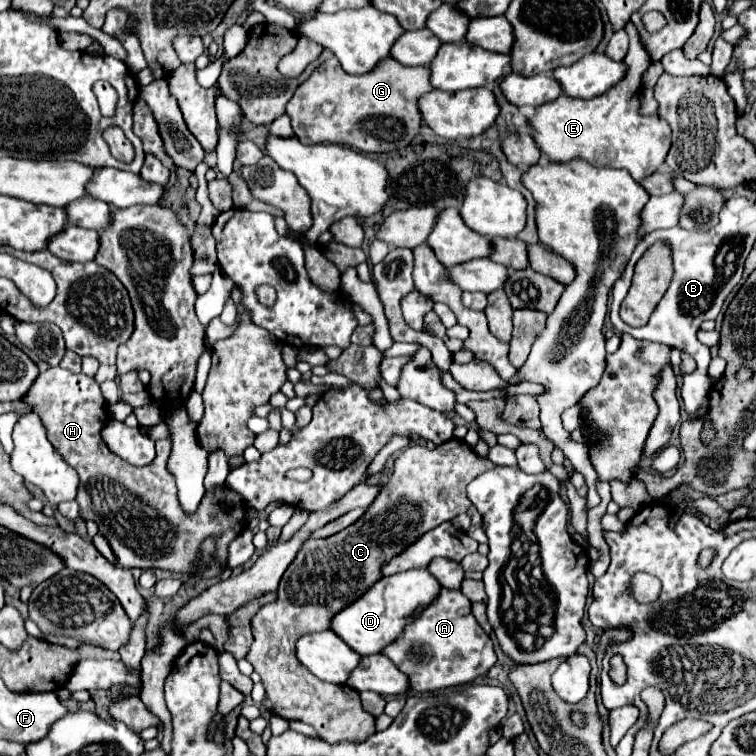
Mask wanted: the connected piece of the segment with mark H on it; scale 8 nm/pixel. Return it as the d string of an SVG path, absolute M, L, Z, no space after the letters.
M49 368L37 376L29 392L23 396L23 402L31 406L33 412L37 412L47 428L49 442L57 452L61 452L63 460L77 470L79 474L79 516L83 520L93 520L99 526L99 534L107 538L109 546L115 552L117 564L123 568L161 568L169 572L179 572L179 574L191 574L197 570L197 553L201 548L201 542L207 538L215 540L217 560L220 560L221 566L227 566L227 550L229 544L247 528L247 506L243 498L227 488L227 486L215 486L209 490L195 514L187 514L179 500L177 500L177 490L175 490L175 480L167 472L167 458L169 458L169 440L159 440L157 442L157 456L151 464L147 466L133 466L127 460L119 458L103 440L101 430L105 424L111 420L109 406L99 390L99 384L95 382L93 376L87 376L83 372L73 374L63 368Z

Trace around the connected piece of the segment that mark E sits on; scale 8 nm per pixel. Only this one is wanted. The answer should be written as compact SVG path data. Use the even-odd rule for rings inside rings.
M633 22L625 26L625 32L629 34L629 52L623 60L627 74L617 86L591 100L569 98L561 94L557 100L539 106L537 114L529 118L529 126L533 128L535 144L551 162L569 162L573 158L583 158L597 168L625 168L633 176L633 180L641 182L665 160L671 146L671 136L669 124L665 124L665 120L661 120L659 116L645 118L639 114L639 98L635 92L641 92L643 74L649 68L651 60L639 42L639 34Z

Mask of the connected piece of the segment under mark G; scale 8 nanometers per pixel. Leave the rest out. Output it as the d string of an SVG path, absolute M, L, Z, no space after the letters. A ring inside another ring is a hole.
M336 57L323 62L303 84L297 86L293 98L287 102L287 114L293 124L295 136L305 144L343 144L359 152L389 152L397 148L405 148L417 136L421 126L421 112L417 108L417 98L425 92L433 90L429 84L429 68L427 66L403 66L393 58L385 58L367 74L353 76L347 74ZM323 104L333 104L333 112L325 114L321 108Z

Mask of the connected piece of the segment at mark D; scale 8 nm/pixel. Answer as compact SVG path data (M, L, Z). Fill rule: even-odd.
M427 568L407 570L407 572L393 574L393 576L383 576L359 600L345 606L341 612L337 612L337 616L331 618L331 630L341 640L345 640L345 644L351 650L355 650L355 652L363 650L363 652L359 652L361 656L379 654L385 644L393 642L403 632L405 624L409 620L413 620L413 616L421 608L427 608L437 598L439 590L441 590L441 584L437 584L437 580L429 574Z

